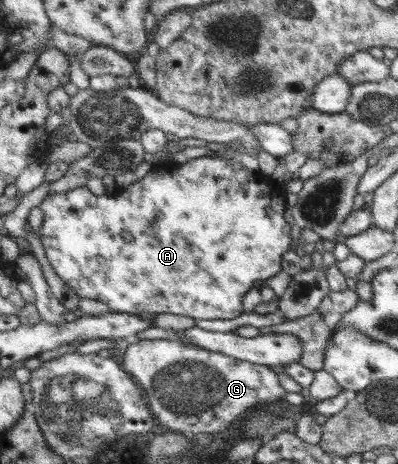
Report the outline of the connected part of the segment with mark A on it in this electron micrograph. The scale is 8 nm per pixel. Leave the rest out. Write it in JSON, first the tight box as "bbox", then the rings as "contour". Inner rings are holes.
{"bbox":[41,156,290,320],"contour":[[[202,156],[191,159],[187,163],[177,163],[172,160],[156,165],[156,170],[150,171],[144,179],[136,181],[129,187],[119,186],[113,196],[96,195],[90,188],[82,187],[77,190],[48,196],[41,204],[45,213],[41,226],[41,237],[46,247],[47,256],[56,268],[56,272],[77,290],[81,298],[94,298],[109,304],[113,311],[134,313],[139,315],[168,314],[189,316],[198,320],[234,320],[242,314],[242,298],[258,280],[266,280],[280,272],[282,254],[288,252],[290,244],[290,226],[284,220],[284,192],[278,190],[272,182],[271,176],[262,176],[260,170],[248,172],[238,160],[224,156]],[[126,232],[130,232],[134,239],[126,240]]]}

